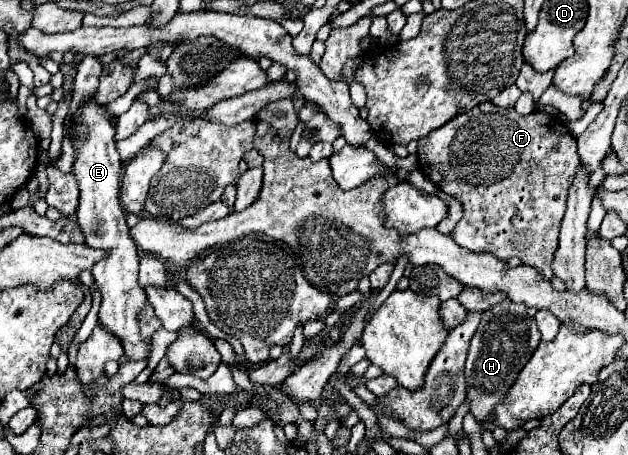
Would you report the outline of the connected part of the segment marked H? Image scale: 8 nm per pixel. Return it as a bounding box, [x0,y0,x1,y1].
[465,299,541,421]

